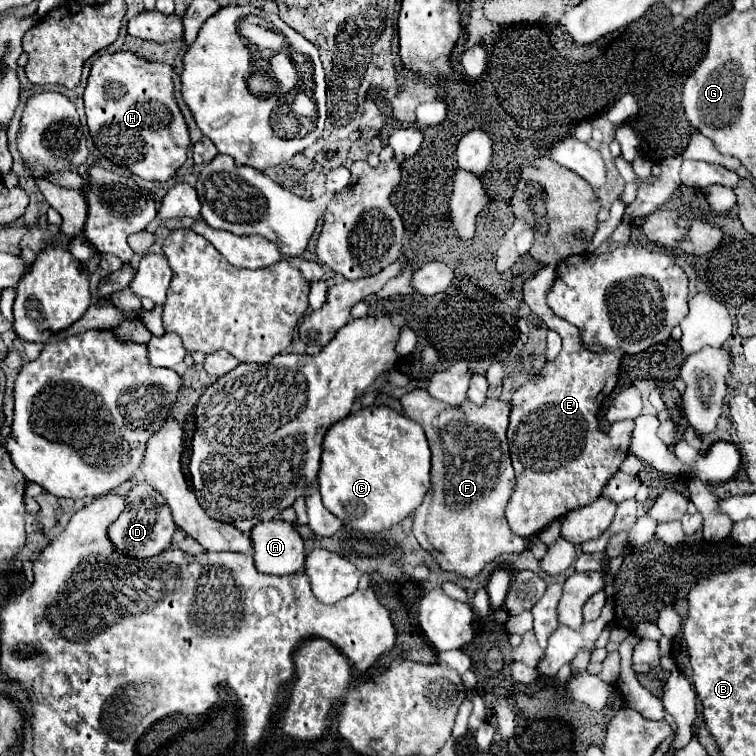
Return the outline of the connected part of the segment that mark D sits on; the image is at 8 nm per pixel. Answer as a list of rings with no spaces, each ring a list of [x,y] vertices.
[[[146,481],[144,483],[134,483],[132,489],[128,491],[128,499],[130,505],[120,513],[120,517],[110,525],[110,541],[114,543],[116,549],[120,549],[122,553],[128,553],[130,557],[154,557],[158,553],[162,553],[164,549],[172,547],[172,535],[176,531],[176,525],[172,521],[172,513],[170,507],[166,503],[166,499]]]

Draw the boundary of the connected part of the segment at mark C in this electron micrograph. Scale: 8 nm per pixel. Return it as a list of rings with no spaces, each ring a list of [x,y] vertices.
[[[370,405],[350,413],[346,419],[334,423],[324,435],[318,485],[324,507],[344,525],[370,533],[398,525],[422,503],[424,493],[430,487],[430,449],[422,427],[386,405]]]

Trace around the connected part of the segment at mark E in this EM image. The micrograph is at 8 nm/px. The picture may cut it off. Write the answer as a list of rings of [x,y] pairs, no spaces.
[[[544,267],[538,271],[536,277],[524,283],[524,301],[530,307],[532,315],[540,317],[544,325],[552,331],[556,331],[562,337],[562,351],[554,361],[550,361],[536,377],[526,381],[522,387],[518,387],[512,395],[512,413],[510,413],[510,427],[508,427],[508,445],[510,445],[510,457],[516,471],[516,491],[512,493],[512,499],[506,509],[506,519],[510,529],[522,537],[536,537],[544,527],[548,527],[552,521],[564,517],[568,511],[590,505],[602,495],[602,489],[606,481],[620,469],[620,463],[628,455],[630,437],[634,423],[632,421],[618,421],[610,425],[608,431],[600,429],[598,423],[598,409],[602,401],[612,393],[618,381],[618,365],[620,359],[614,353],[594,353],[588,351],[582,345],[582,339],[568,321],[560,319],[550,311],[546,305],[546,293],[554,283],[554,267]]]

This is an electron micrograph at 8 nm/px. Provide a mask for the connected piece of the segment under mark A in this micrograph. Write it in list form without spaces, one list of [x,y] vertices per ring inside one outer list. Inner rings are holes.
[[[262,521],[252,529],[254,565],[266,575],[290,575],[304,569],[304,541],[286,521]]]

